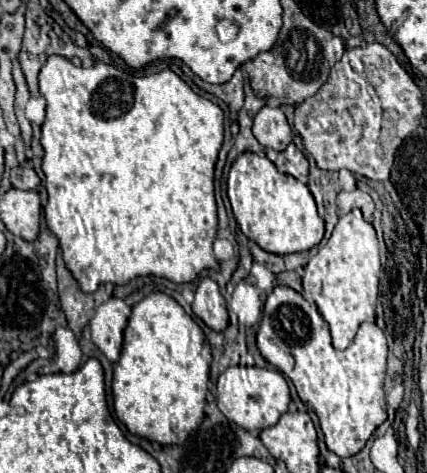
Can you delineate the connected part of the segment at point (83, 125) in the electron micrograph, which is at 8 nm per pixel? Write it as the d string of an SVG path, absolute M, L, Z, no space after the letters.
M53 55L47 59L39 73L39 89L47 101L47 117L41 125L41 145L45 149L43 155L43 173L45 173L45 187L49 193L49 201L45 205L45 221L49 231L57 237L65 267L75 277L79 289L83 293L95 293L101 285L127 285L135 277L155 275L165 277L173 283L191 283L203 269L219 269L219 261L213 255L213 243L217 239L217 205L213 195L213 171L217 153L223 143L223 111L219 105L211 103L209 99L191 91L191 87L181 81L173 71L163 69L149 77L133 77L127 71L119 71L105 63L95 63L89 69L77 67L65 57Z

